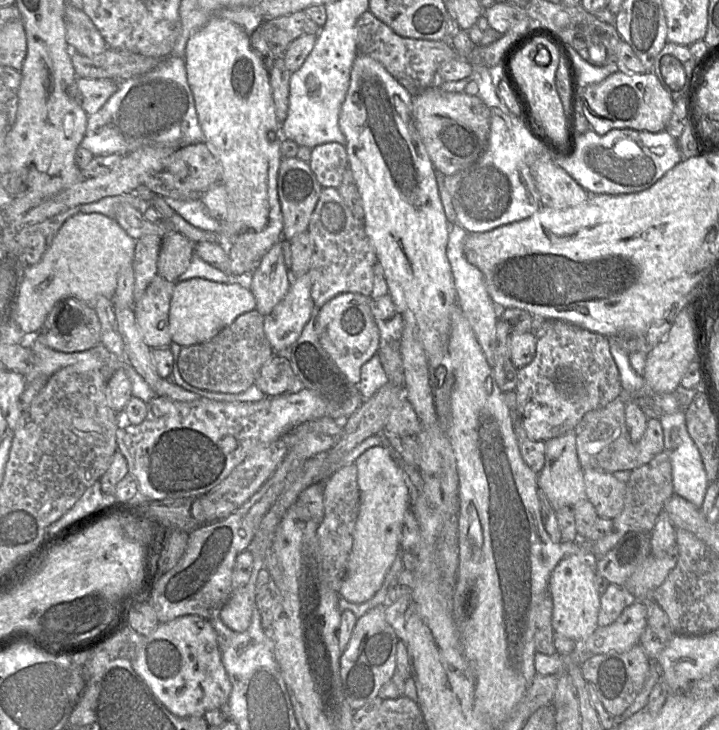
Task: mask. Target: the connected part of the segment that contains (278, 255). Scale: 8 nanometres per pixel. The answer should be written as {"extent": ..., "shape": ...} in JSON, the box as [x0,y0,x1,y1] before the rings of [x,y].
{"extent":[249,240,292,317],"shape":[[[280,240],[262,257],[249,276],[249,290],[256,299],[255,309],[265,317],[286,296],[291,285],[292,277],[284,264]]]}

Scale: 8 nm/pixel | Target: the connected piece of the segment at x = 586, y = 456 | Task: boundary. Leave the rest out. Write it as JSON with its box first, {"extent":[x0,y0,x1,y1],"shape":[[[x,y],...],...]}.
{"extent":[574,398,664,473],"shape":[[[622,398],[588,412],[574,432],[577,455],[583,470],[594,469],[606,473],[618,470],[633,471],[664,451],[663,429],[661,422],[656,418],[648,419],[645,433],[638,442],[631,441],[626,426],[625,401]]]}

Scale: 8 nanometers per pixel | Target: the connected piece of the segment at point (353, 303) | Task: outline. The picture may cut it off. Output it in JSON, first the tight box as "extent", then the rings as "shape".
{"extent":[318,293,379,386],"shape":[[[341,293],[319,308],[318,312],[319,342],[348,381],[355,386],[360,381],[362,365],[377,354],[379,347],[379,330],[371,312],[371,301],[370,296]]]}

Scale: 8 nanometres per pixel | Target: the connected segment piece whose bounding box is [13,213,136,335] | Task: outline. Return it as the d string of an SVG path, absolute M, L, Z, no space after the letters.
M78 213L59 229L49 248L34 265L27 265L17 298L13 319L25 335L35 335L43 327L53 306L67 297L84 301L94 308L98 297L113 299L122 270L133 265L136 240L131 238L114 220L98 213Z

